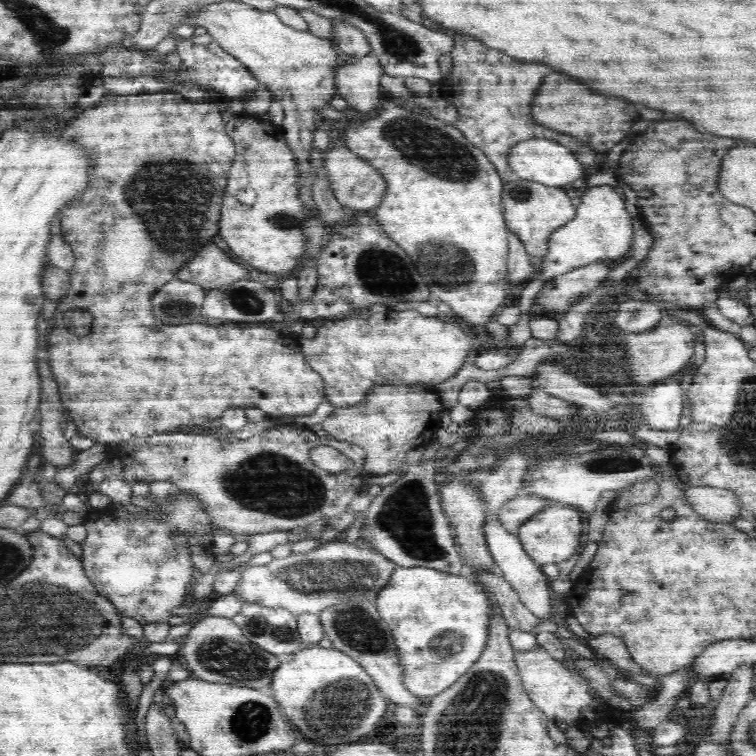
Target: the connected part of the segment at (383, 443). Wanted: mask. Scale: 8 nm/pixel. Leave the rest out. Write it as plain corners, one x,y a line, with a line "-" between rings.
374,385
356,405
336,407
321,426
332,438
361,446
366,451
362,473
388,474
401,469
406,453
428,445
438,428
445,426
446,415
436,391
406,385

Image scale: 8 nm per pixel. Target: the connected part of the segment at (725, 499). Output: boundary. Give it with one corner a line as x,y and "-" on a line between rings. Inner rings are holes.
694,486
686,492
686,501
706,520
734,524
741,508
734,493
713,486

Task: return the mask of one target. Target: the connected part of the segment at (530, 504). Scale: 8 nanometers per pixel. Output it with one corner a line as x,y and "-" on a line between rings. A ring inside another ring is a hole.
520,495
510,499
510,502
503,503
495,511
496,520
502,523
502,528
509,532
517,533
518,528
522,526
528,518
538,514
538,510
543,507
551,506
556,502
544,497
531,495

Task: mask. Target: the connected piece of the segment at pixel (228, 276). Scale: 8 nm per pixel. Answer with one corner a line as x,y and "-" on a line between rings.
208,244
200,254
194,256
196,258
192,262
186,262
175,271
176,278
193,282
206,291
238,282
238,278
248,278
248,270
214,244

